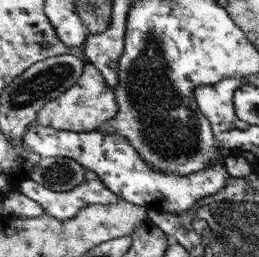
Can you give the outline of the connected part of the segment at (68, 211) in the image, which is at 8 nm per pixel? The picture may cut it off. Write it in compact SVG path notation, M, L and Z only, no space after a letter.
M87 171L87 179L83 185L71 189L67 193L46 190L43 185L32 180L23 181L19 192L33 201L37 201L45 211L59 219L69 219L86 205L117 203L120 197L111 193L101 180Z

